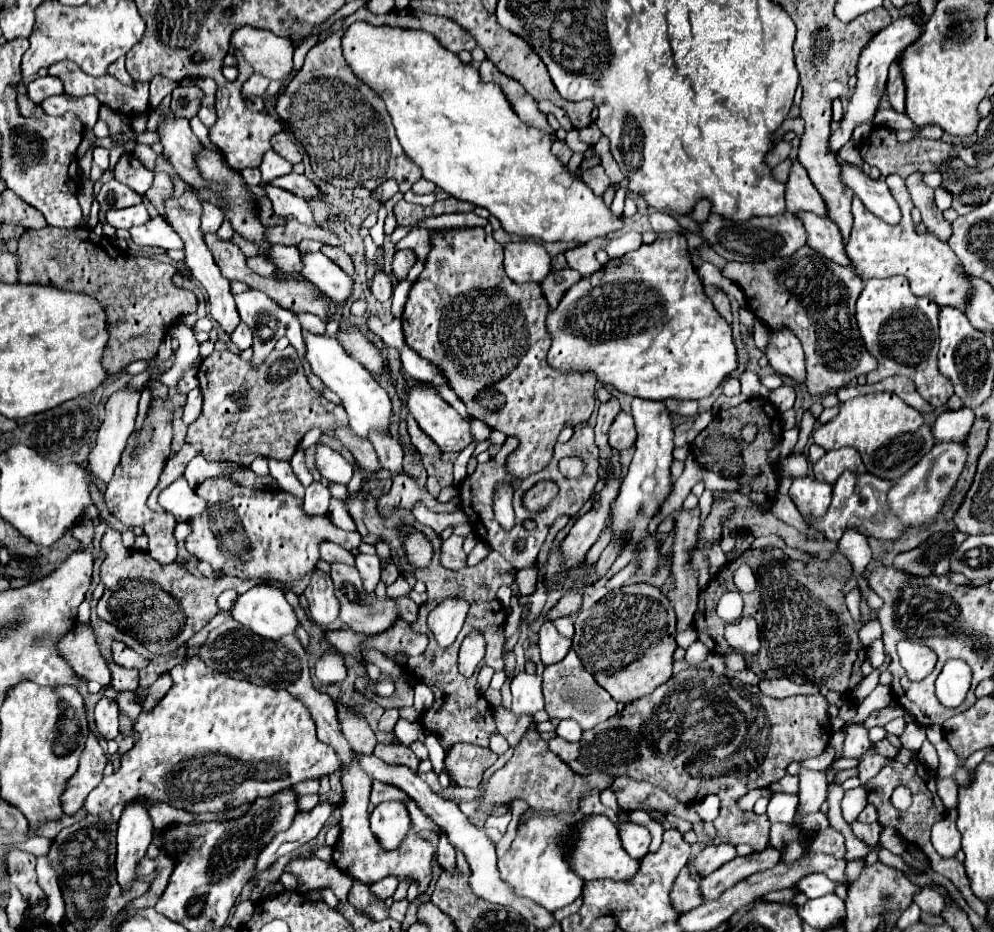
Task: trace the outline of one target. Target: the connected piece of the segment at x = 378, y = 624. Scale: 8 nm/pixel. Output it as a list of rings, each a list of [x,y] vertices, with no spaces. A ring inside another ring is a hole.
[[[332,564],[332,582],[336,588],[336,598],[340,600],[340,606],[342,606],[340,608],[340,620],[344,624],[348,624],[356,634],[364,634],[364,636],[382,634],[388,628],[392,628],[396,624],[396,620],[400,618],[400,612],[398,612],[396,602],[392,598],[378,600],[376,594],[364,594],[362,578],[354,566]]]

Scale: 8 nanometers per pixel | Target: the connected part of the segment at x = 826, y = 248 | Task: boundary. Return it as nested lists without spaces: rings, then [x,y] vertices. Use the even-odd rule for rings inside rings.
[[[800,214],[798,218],[804,222],[808,230],[810,248],[814,248],[818,254],[830,258],[840,266],[852,266],[852,262],[848,262],[848,254],[844,254],[844,246],[846,246],[844,238],[832,220],[820,218],[816,214]]]

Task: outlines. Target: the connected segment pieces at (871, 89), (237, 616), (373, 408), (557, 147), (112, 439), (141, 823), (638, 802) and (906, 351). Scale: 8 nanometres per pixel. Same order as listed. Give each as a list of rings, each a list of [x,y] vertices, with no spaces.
[[[902,16],[898,20],[894,20],[888,28],[884,28],[880,34],[876,34],[868,46],[862,50],[860,58],[858,58],[858,82],[856,82],[856,88],[854,88],[854,94],[850,98],[850,104],[846,108],[846,114],[840,122],[840,128],[832,134],[830,138],[830,148],[834,152],[838,152],[850,138],[852,138],[852,132],[856,126],[864,124],[864,122],[872,122],[876,112],[878,112],[878,104],[880,104],[880,98],[884,94],[884,86],[886,86],[886,80],[888,80],[888,66],[896,60],[896,56],[906,50],[918,36],[920,36],[920,26],[912,22],[910,16]]]
[[[266,584],[238,594],[232,604],[232,618],[268,640],[294,634],[298,626],[294,608],[284,598],[284,592]]]
[[[302,330],[302,338],[306,342],[306,350],[308,350],[306,360],[312,368],[312,372],[316,376],[320,376],[322,382],[342,398],[342,406],[348,412],[350,428],[362,438],[368,438],[370,430],[378,430],[378,432],[386,430],[390,426],[390,418],[392,418],[392,404],[390,404],[386,390],[378,386],[378,382],[370,376],[370,372],[364,366],[360,366],[360,362],[350,358],[346,354],[346,350],[338,344],[338,340],[322,338],[308,330]]]
[[[554,140],[552,142],[552,152],[560,158],[560,162],[564,162],[564,164],[568,164],[568,160],[572,158],[572,150],[566,146],[566,142],[560,142],[560,140]]]
[[[126,386],[122,390],[116,390],[110,396],[108,404],[106,404],[106,416],[104,416],[104,422],[102,422],[102,426],[98,430],[96,446],[92,448],[90,458],[88,458],[94,476],[98,476],[100,480],[104,480],[106,484],[110,482],[110,478],[114,474],[114,468],[120,462],[120,452],[124,450],[126,440],[128,440],[128,436],[134,430],[134,422],[136,422],[136,414],[138,414],[138,400],[140,400],[140,390],[136,390],[132,386]]]
[[[132,802],[126,806],[118,822],[118,854],[116,854],[116,880],[122,890],[130,890],[136,880],[136,866],[144,858],[154,826],[144,802]]]
[[[620,776],[614,780],[612,788],[616,792],[616,798],[622,810],[644,810],[644,812],[656,810],[662,814],[674,814],[692,824],[700,822],[700,816],[692,806],[684,806],[682,802],[676,802],[664,790],[648,782],[638,782],[628,776]]]
[[[904,276],[886,280],[868,280],[856,302],[856,320],[868,352],[878,360],[878,368],[870,372],[868,384],[876,384],[888,376],[908,376],[914,380],[918,394],[934,408],[940,408],[954,394],[952,382],[944,378],[936,366],[938,356],[938,312],[940,308],[930,298],[918,298],[910,292]]]

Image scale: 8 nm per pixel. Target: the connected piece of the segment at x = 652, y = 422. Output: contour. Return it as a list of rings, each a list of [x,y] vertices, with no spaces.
[[[634,398],[632,416],[636,420],[636,432],[638,432],[638,440],[634,446],[636,452],[634,452],[626,478],[622,478],[618,498],[612,504],[612,514],[610,514],[612,526],[610,528],[614,530],[614,534],[632,532],[630,544],[636,544],[636,542],[642,544],[636,554],[636,558],[640,558],[640,568],[642,572],[652,574],[654,568],[660,564],[660,552],[656,548],[656,536],[648,536],[646,526],[648,526],[648,520],[658,512],[660,504],[672,490],[670,464],[672,464],[672,450],[674,450],[674,444],[672,444],[674,430],[672,430],[670,412],[666,410],[664,402]]]

